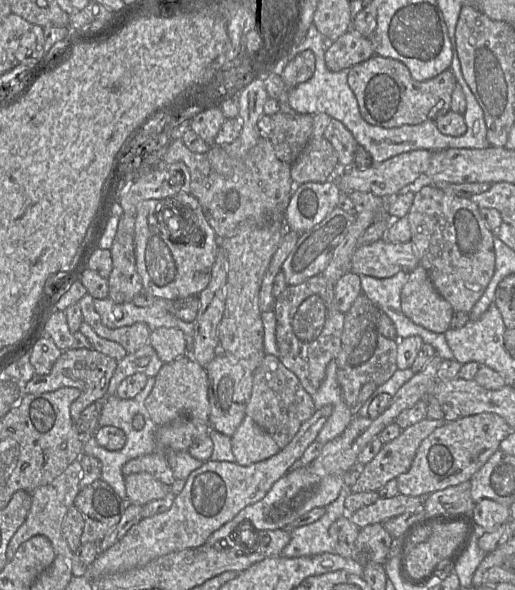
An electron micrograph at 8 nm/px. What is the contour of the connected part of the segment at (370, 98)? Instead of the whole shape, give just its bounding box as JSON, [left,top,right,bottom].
[347,54,457,128]

